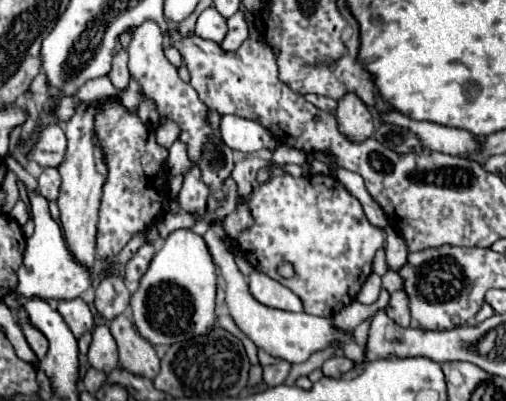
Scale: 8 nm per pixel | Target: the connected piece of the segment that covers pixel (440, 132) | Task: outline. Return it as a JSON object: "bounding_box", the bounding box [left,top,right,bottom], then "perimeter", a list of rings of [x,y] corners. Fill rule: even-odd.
{"bounding_box":[381,112,479,156],"perimeter":[[[399,112],[381,114],[381,116],[383,116],[385,124],[407,126],[407,130],[419,134],[423,146],[429,148],[429,150],[435,150],[435,152],[465,156],[465,154],[471,154],[471,152],[475,152],[479,148],[477,136],[473,136],[467,130],[449,128],[449,126],[433,124],[433,122],[417,122],[417,120],[411,120],[409,116],[399,114]]]}

